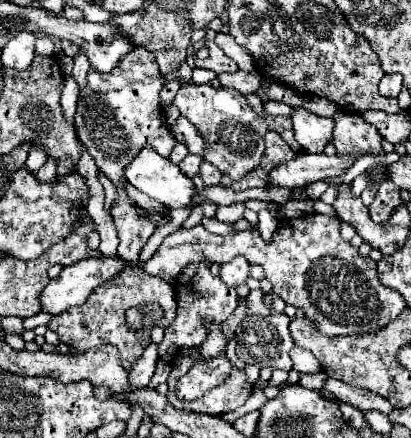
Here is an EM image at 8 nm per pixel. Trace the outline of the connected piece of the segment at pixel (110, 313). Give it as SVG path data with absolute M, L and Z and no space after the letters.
M126 266L120 276L102 284L102 288L96 288L82 306L74 306L74 308L58 314L58 316L52 316L50 322L48 322L48 330L56 332L58 338L62 342L66 342L76 352L84 352L84 350L96 348L100 344L114 344L118 348L118 352L122 352L122 366L126 370L130 370L134 360L150 344L150 328L132 332L124 324L124 312L132 306L152 304L152 302L160 304L162 310L164 310L166 320L162 320L162 324L172 324L172 320L176 318L174 316L174 310L176 310L174 286L166 284L166 280L158 280L158 278L146 274L140 266L138 268Z

